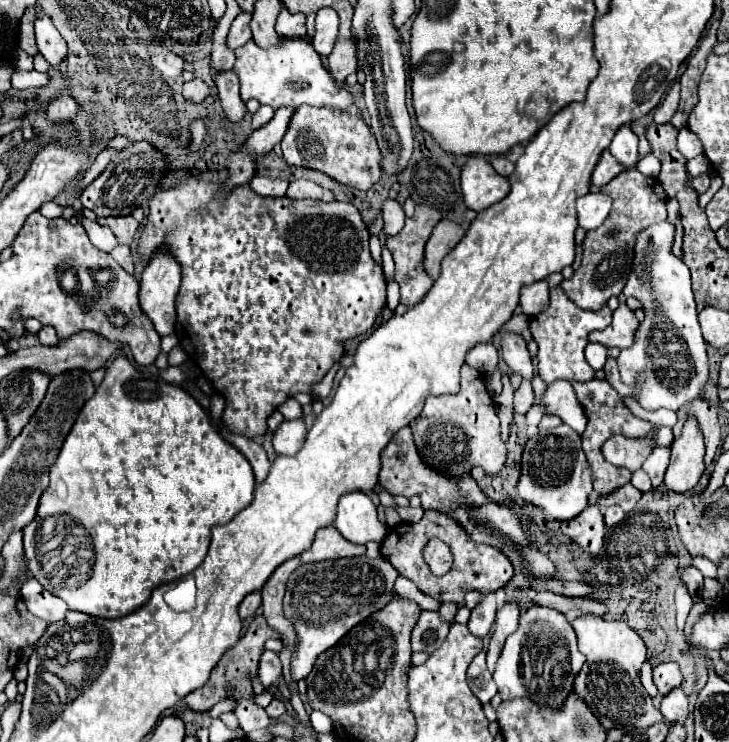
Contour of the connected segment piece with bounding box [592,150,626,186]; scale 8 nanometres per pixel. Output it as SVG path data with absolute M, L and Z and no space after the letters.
M606 150L606 152L602 154L602 158L600 158L594 174L592 174L592 184L594 184L594 186L604 186L604 184L608 184L612 178L616 178L618 174L622 174L624 170L626 170L626 166L620 164L620 162Z

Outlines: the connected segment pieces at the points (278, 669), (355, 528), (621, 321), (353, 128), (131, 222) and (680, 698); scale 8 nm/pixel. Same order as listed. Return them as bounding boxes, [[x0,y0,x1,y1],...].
[[258,650,282,688],[334,492,390,544],[590,302,638,348],[282,104,382,190],[96,216,140,246],[660,688,688,722]]

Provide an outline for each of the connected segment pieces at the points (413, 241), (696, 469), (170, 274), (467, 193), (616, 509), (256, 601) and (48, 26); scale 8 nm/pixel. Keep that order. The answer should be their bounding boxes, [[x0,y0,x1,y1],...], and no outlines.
[[386,204,440,306],[664,416,704,492],[140,252,180,332],[462,156,510,212],[604,506,624,526],[238,590,262,618],[36,16,68,68]]

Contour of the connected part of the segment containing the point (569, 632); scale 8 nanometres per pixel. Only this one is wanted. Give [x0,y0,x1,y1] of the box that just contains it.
[494,604,586,708]

